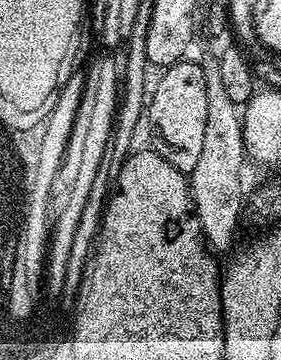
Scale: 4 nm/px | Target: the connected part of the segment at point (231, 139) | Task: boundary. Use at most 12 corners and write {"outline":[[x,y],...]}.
{"outline":[[199,54],[207,122],[188,175],[207,246],[228,250],[244,215],[240,107],[221,55]]}

